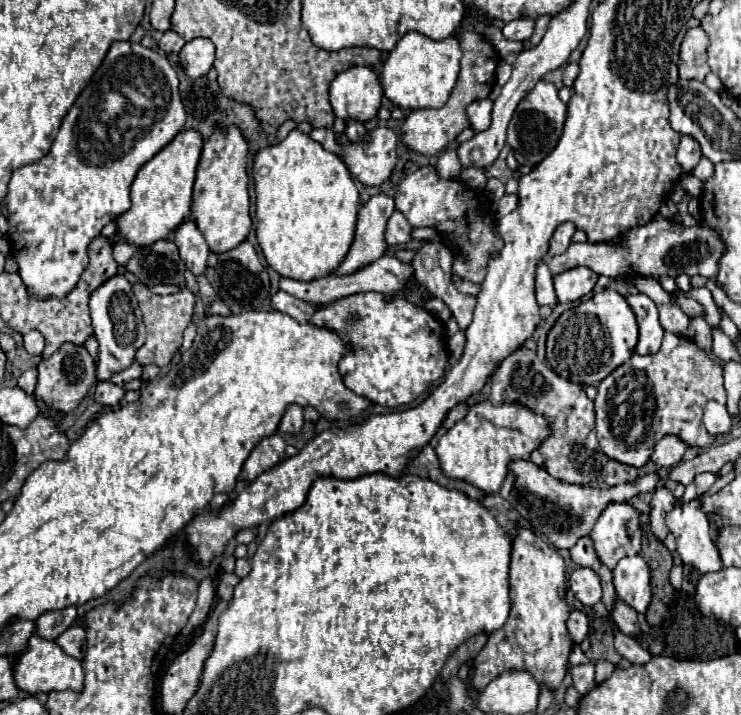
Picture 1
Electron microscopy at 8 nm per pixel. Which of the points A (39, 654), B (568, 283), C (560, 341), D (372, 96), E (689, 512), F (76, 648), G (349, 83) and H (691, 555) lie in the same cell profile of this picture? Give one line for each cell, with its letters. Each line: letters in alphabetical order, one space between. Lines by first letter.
A
B
C
D G
E H
F

